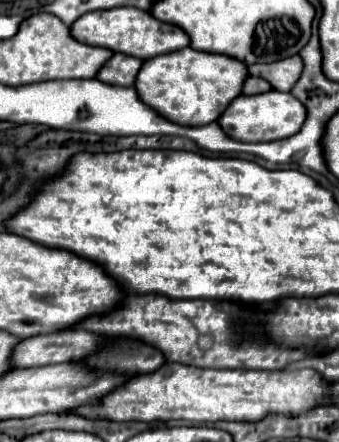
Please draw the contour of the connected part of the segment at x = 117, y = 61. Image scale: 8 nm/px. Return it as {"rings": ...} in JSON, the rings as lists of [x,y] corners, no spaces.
{"rings":[[[115,53],[97,73],[97,79],[109,85],[121,85],[121,87],[131,87],[135,83],[135,75],[141,69],[143,61],[123,55],[123,53]]]}

